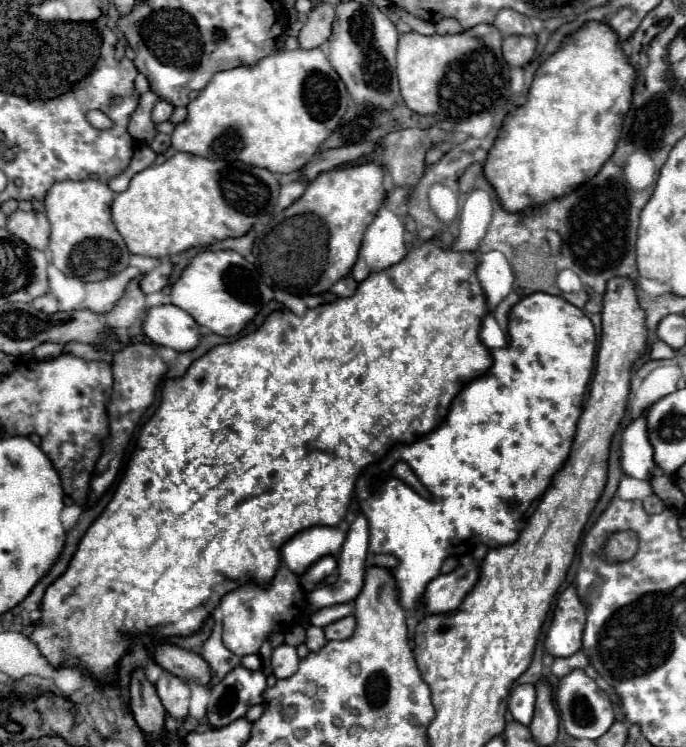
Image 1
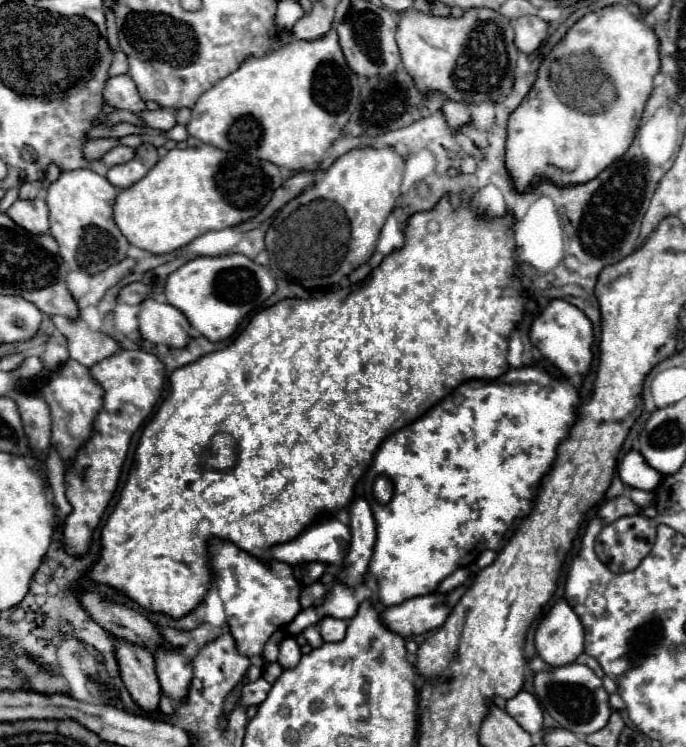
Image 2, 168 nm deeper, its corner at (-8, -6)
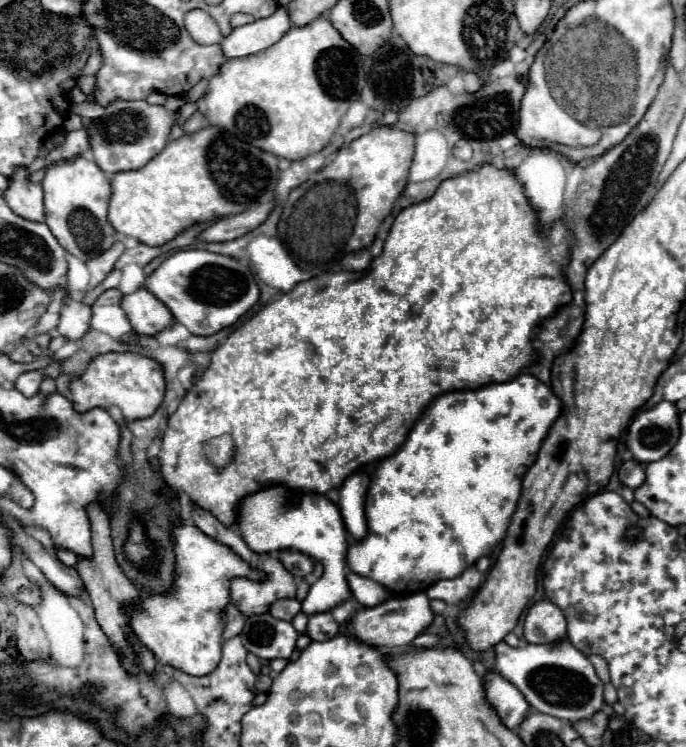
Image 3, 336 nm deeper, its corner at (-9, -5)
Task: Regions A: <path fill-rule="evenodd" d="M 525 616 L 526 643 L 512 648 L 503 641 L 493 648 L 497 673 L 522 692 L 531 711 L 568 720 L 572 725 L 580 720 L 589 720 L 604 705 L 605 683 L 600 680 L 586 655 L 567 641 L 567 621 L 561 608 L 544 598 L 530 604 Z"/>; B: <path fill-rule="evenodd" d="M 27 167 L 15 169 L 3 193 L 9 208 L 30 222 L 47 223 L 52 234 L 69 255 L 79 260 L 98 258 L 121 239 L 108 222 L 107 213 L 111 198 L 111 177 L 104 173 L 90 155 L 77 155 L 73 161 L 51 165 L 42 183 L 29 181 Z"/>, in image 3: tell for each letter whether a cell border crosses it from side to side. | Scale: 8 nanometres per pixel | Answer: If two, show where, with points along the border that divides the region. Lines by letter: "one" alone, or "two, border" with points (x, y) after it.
A: two, border (566, 641), (560, 640), (555, 644), (526, 643)
B: two, border (41, 184), (43, 203), (45, 222)

